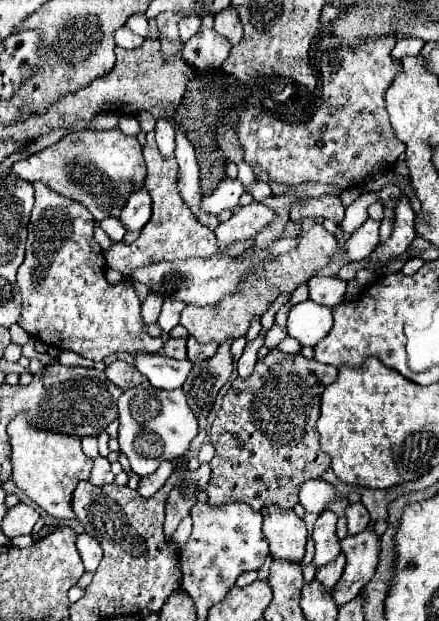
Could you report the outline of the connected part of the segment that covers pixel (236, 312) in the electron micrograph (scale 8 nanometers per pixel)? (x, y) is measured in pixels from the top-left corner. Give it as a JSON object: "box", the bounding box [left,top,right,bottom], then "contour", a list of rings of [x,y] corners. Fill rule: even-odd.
{"box":[180,224,342,344],"contour":[[[312,224],[306,232],[300,234],[300,244],[288,254],[276,256],[268,266],[258,268],[244,280],[240,292],[224,298],[220,304],[208,306],[208,308],[198,308],[198,306],[186,306],[186,310],[180,316],[180,324],[188,330],[190,336],[194,336],[198,342],[216,342],[222,344],[226,340],[234,340],[238,336],[244,336],[250,328],[250,322],[254,316],[264,316],[270,308],[270,304],[282,296],[282,294],[292,294],[302,282],[308,282],[318,270],[322,270],[336,254],[340,254],[342,248],[338,246],[338,240],[334,234],[330,234],[324,226]]]}

